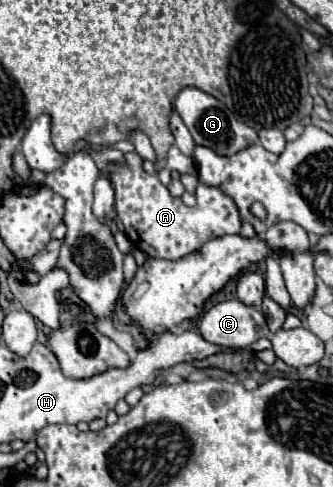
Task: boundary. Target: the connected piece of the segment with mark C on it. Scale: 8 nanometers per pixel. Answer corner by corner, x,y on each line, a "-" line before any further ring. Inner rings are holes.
223,301
211,307
199,321
199,331
211,343
229,349
247,349
261,337
269,337
265,315
241,301

